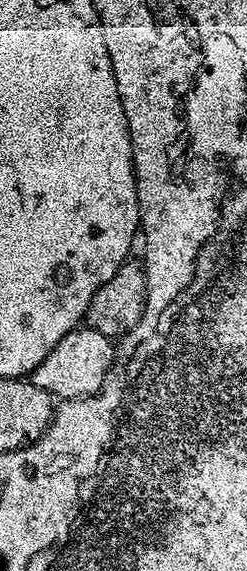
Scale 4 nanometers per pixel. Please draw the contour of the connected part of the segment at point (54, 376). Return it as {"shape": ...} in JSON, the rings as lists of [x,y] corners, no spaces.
{"shape":[[[83,325],[61,337],[61,341],[57,341],[53,353],[49,353],[49,357],[45,357],[45,361],[41,361],[41,365],[37,365],[37,369],[31,371],[29,382],[37,385],[37,389],[45,389],[59,401],[84,399],[86,395],[99,394],[116,362],[116,344],[101,333]]]}

